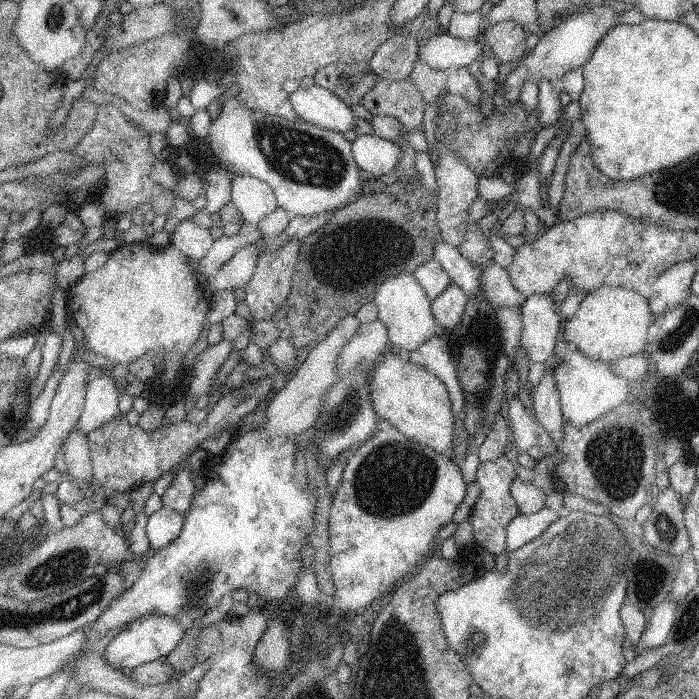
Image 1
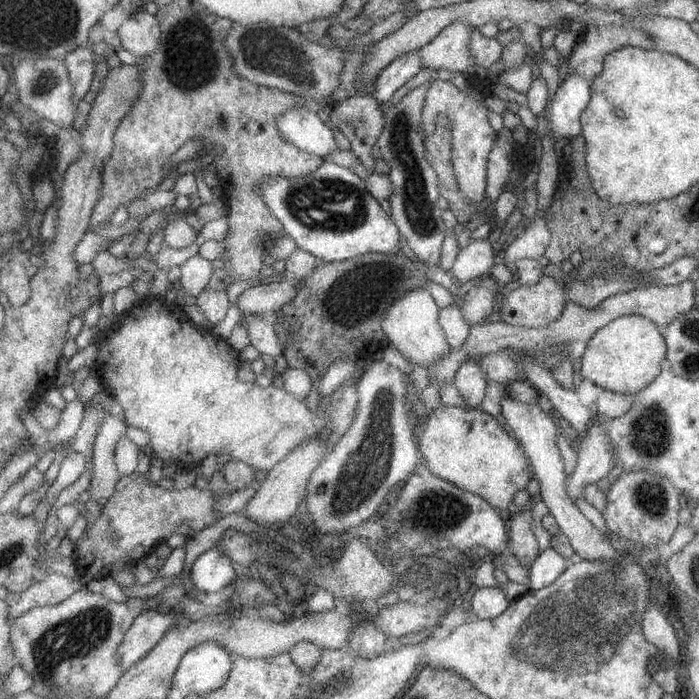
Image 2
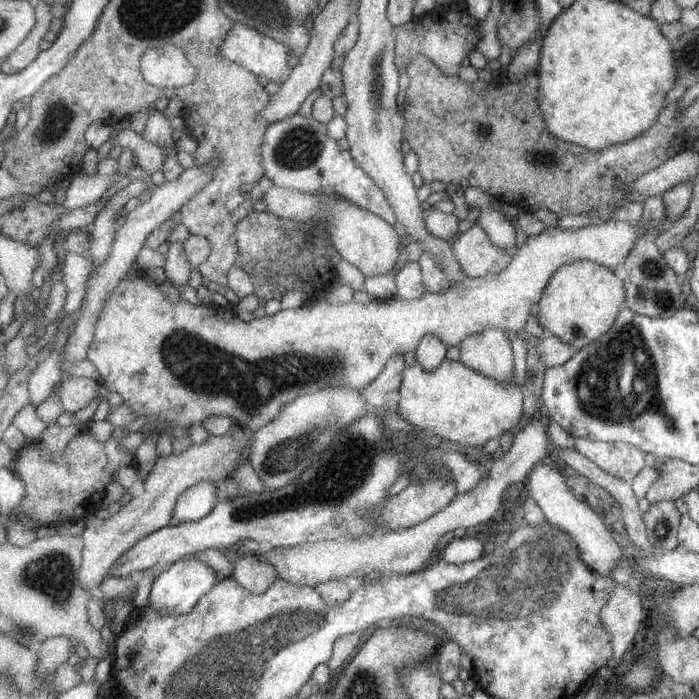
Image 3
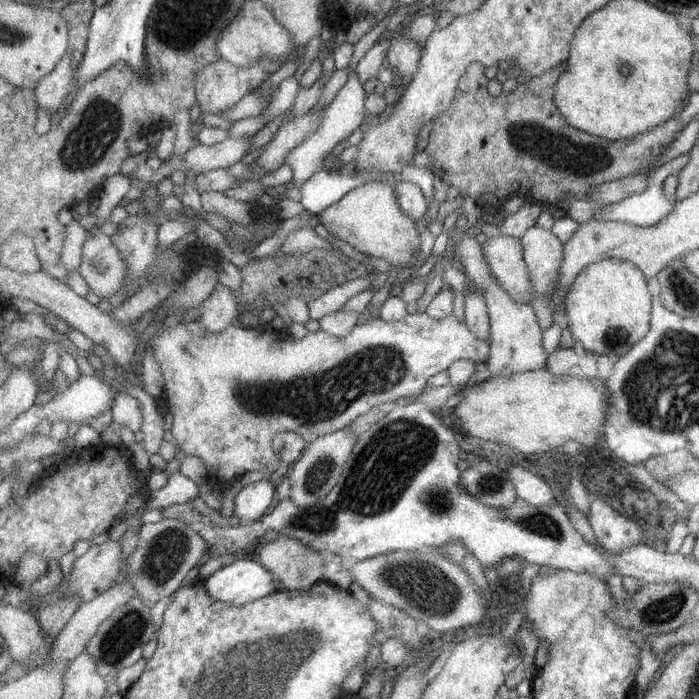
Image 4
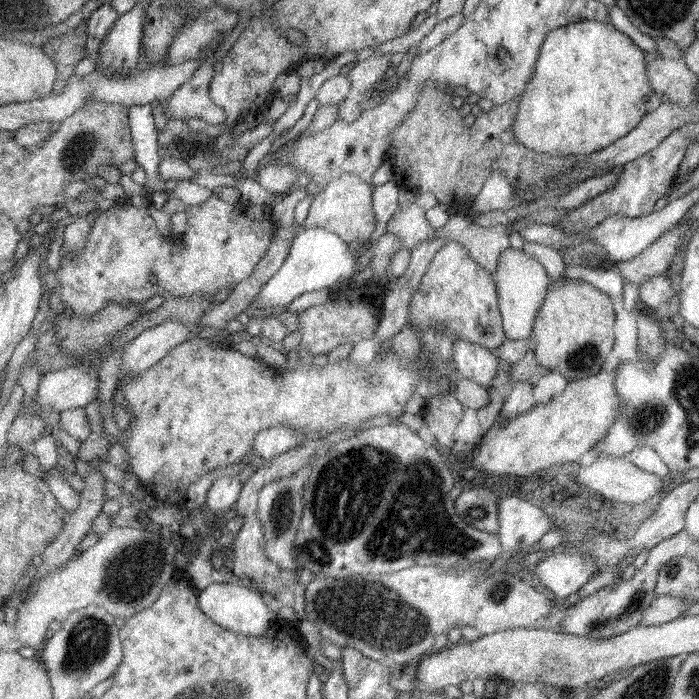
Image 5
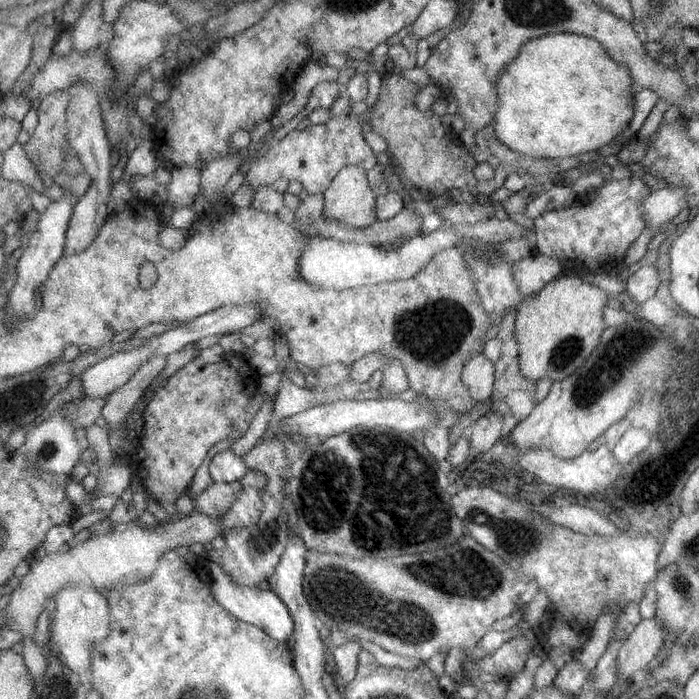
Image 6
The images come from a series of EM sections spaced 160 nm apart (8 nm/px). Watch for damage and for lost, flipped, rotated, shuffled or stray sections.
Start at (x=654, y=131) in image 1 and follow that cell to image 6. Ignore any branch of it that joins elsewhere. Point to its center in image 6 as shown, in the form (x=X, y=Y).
(x=566, y=98)

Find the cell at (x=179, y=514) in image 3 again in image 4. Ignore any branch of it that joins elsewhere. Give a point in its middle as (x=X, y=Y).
(x=252, y=503)

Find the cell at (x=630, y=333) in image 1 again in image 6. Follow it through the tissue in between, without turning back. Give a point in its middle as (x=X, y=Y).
(x=562, y=326)

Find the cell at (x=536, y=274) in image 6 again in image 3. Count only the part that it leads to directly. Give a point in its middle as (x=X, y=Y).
(x=500, y=231)

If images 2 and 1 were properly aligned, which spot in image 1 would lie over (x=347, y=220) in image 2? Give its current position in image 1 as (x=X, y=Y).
(x=330, y=177)

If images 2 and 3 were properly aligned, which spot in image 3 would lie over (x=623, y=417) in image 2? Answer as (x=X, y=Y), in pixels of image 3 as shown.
(x=590, y=364)

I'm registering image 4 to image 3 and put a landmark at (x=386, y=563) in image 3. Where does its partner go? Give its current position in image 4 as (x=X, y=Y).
(x=437, y=565)

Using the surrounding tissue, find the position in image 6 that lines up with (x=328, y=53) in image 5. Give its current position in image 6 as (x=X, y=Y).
(x=333, y=50)

